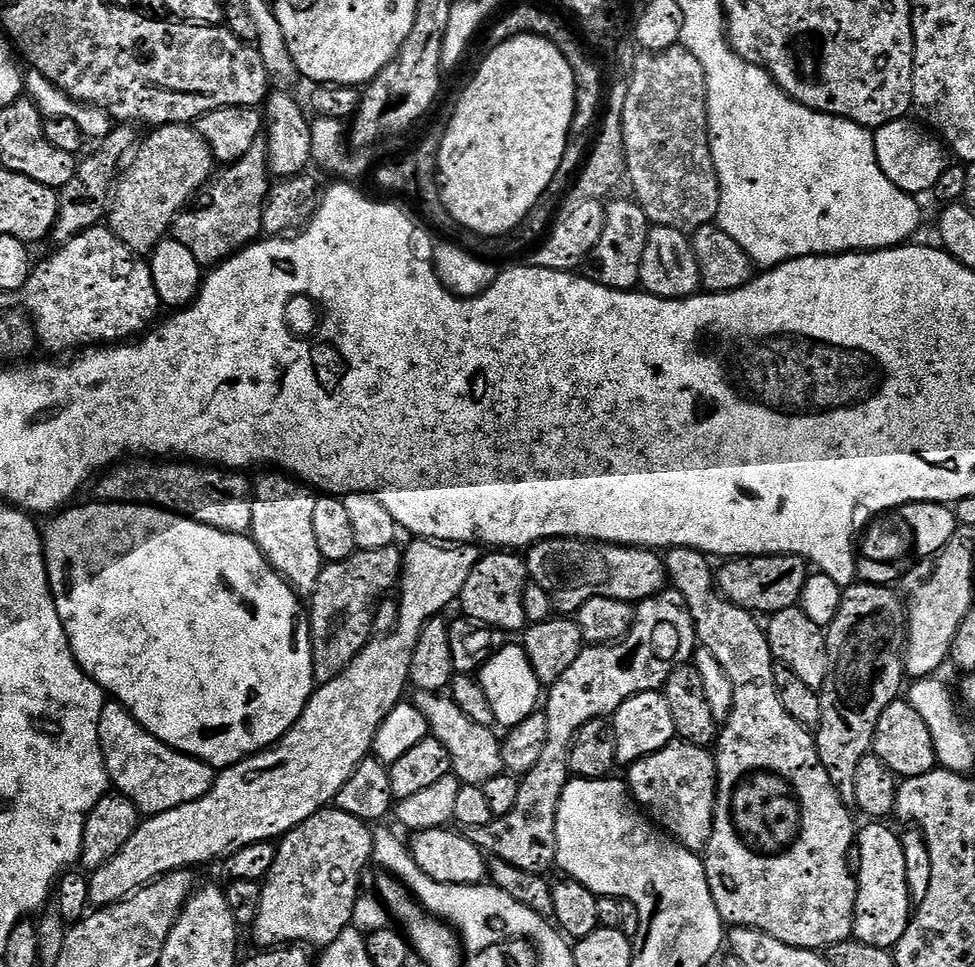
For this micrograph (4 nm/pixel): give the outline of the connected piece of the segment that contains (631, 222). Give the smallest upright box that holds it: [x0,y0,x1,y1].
[586,199,650,292]

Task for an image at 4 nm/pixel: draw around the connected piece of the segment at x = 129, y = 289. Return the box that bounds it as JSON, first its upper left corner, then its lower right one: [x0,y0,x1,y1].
[18,226,162,354]

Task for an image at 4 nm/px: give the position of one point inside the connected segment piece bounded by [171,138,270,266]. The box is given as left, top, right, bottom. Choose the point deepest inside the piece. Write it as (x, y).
(225, 216)

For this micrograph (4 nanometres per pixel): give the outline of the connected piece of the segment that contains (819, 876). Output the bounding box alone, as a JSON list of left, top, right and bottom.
[664,548,858,950]

